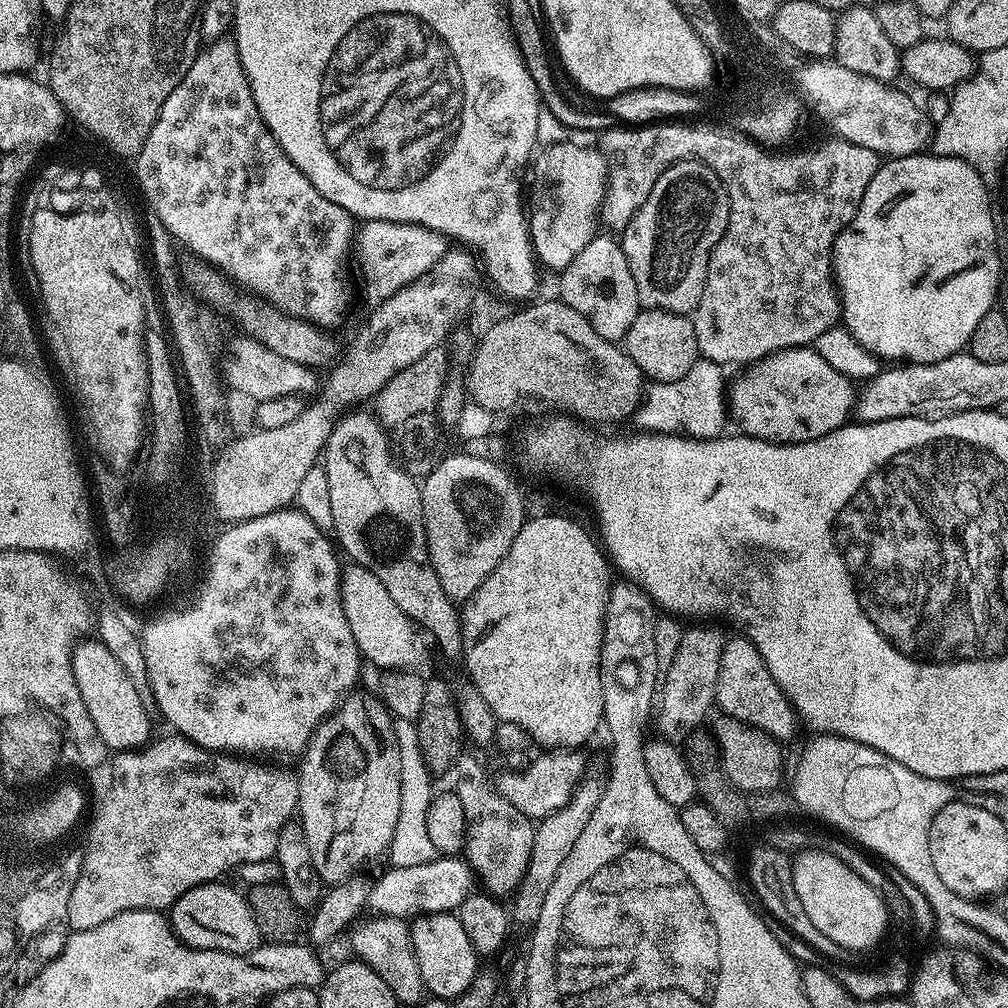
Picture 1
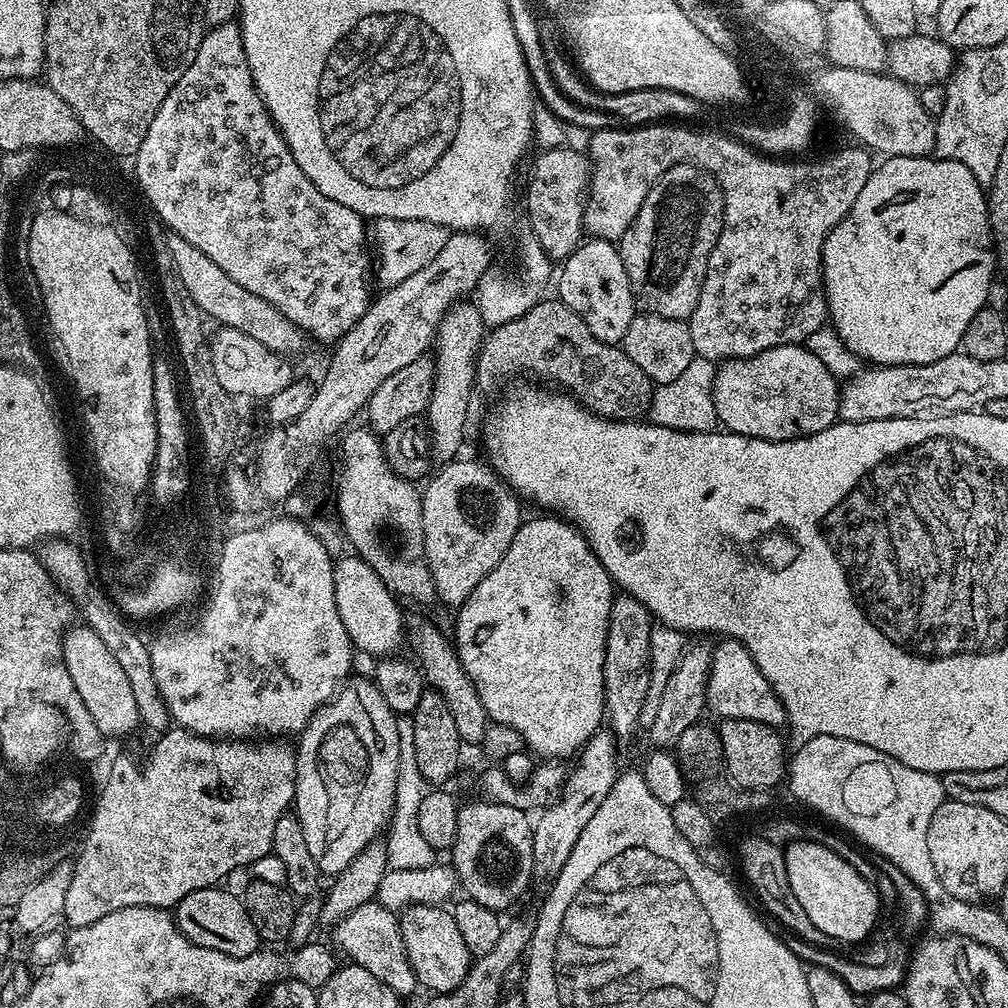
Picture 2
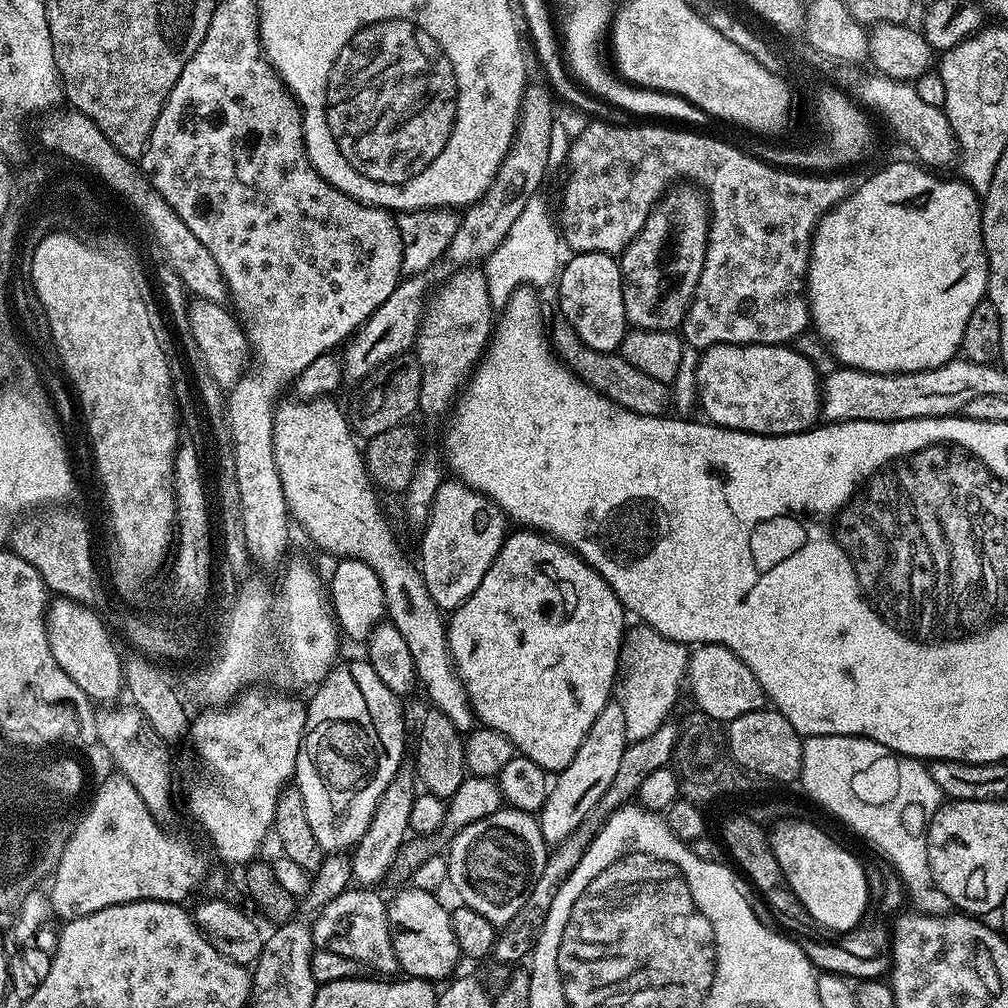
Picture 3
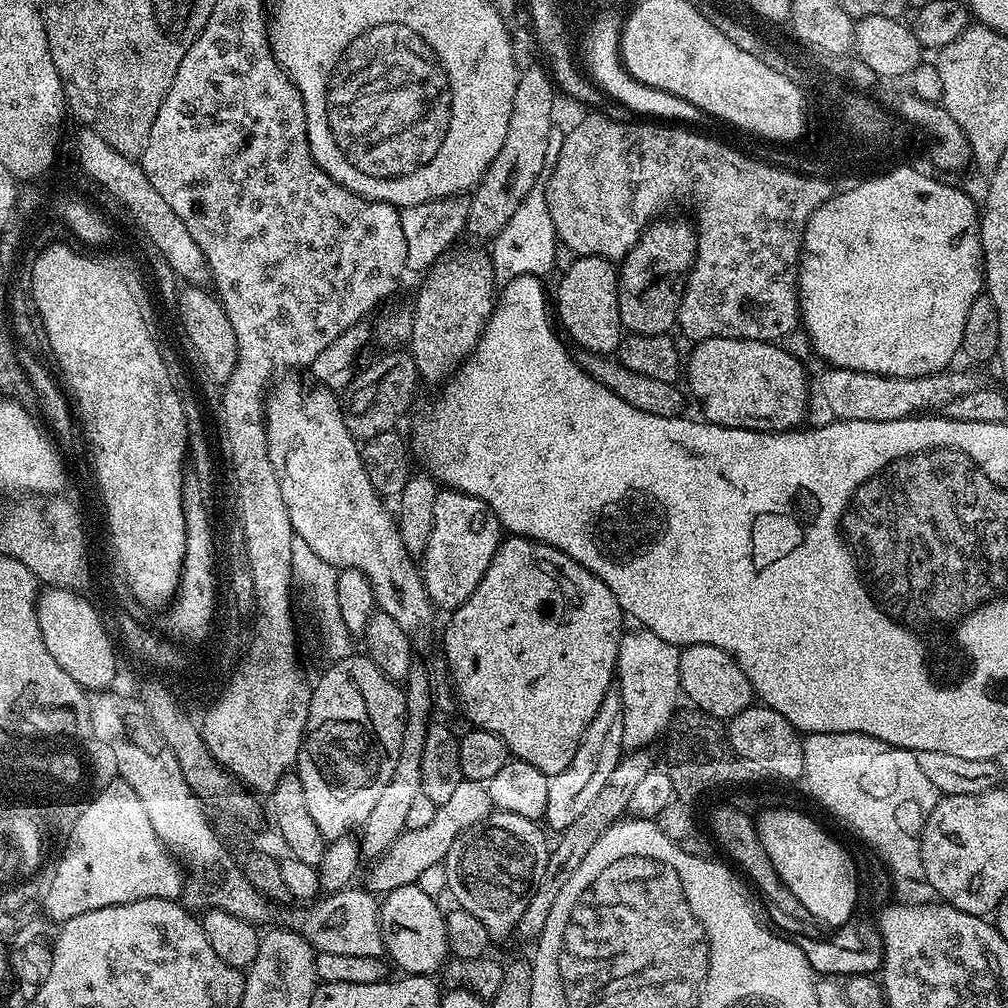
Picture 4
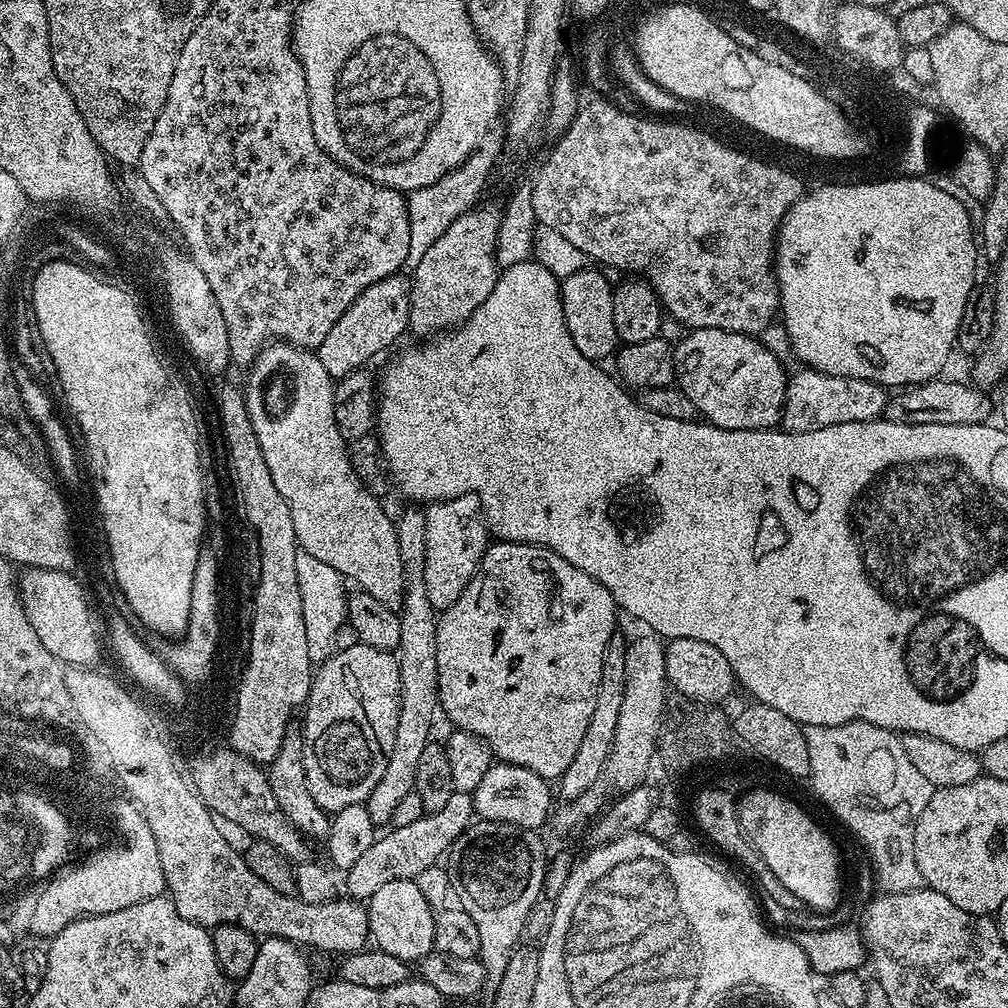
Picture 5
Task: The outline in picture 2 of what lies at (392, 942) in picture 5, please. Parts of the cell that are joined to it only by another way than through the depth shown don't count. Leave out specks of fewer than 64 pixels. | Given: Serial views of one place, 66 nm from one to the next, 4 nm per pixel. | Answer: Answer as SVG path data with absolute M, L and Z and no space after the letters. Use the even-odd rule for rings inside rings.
M414 904L399 913L400 933L406 946L406 958L416 971L417 985L429 988L429 993L452 992L468 977L473 955L468 952L465 939L447 907L435 904Z

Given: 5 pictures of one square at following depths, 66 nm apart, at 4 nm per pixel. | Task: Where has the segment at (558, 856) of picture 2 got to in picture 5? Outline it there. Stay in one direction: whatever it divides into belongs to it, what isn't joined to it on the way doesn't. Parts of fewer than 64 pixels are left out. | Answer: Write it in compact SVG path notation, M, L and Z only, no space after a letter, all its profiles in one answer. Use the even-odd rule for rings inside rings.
M605 662L602 666L602 682L598 686L598 702L594 702L594 714L586 725L586 735L583 736L578 746L578 754L574 754L574 762L559 777L560 792L565 801L571 802L578 799L583 792L591 792L603 777L606 760L614 746L614 732L618 730L618 713L622 711L622 698L626 694L626 666L622 662Z

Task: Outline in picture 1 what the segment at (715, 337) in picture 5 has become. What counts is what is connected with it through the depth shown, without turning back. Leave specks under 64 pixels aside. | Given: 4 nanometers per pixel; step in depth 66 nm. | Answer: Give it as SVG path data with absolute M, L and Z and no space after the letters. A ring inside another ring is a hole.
M815 347L784 348L773 352L762 361L757 361L742 380L730 390L730 416L740 423L739 431L756 440L771 444L801 444L822 438L849 423L858 401L858 392L853 381L838 374L834 366L829 366L818 354Z

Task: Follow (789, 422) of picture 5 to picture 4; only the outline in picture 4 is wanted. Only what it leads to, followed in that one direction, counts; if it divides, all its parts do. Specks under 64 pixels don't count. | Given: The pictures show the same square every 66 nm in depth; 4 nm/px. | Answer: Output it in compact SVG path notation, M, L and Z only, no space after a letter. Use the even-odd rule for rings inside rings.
M825 367L824 371L817 372L811 377L808 385L808 410L806 420L813 428L821 428L827 424L837 424L845 420L846 422L890 422L891 420L906 420L915 417L921 410L928 410L931 404L943 406L948 401L958 398L962 394L970 394L972 390L978 387L978 381L968 372L952 372L953 370L945 370L937 372L935 376L919 376L918 378L898 378L897 376L879 376L878 374L870 374L869 372L859 372L858 370L846 370L845 368Z

